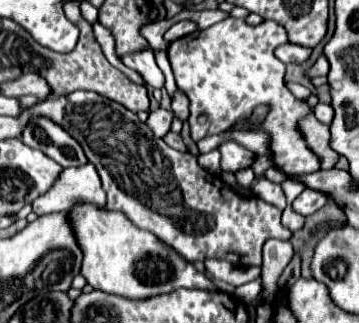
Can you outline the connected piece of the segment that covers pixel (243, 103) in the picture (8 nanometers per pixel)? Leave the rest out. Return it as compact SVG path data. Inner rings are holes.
M227 17L205 31L169 43L167 55L177 87L183 89L191 101L189 125L193 141L227 131L239 119L249 117L257 105L271 105L273 111L259 129L271 133L273 161L287 175L303 175L317 171L319 159L305 145L305 139L297 129L297 121L311 109L307 103L295 99L285 87L285 65L273 55L283 43L287 43L287 33L275 21L247 25L243 19Z

